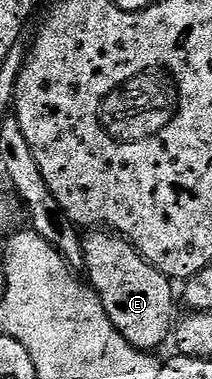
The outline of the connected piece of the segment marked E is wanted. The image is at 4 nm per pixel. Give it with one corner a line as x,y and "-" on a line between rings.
92,230
83,237
84,267
87,283
100,295
102,306
116,329
135,348
156,350
174,332
172,316
173,281
158,271
139,250
111,230

